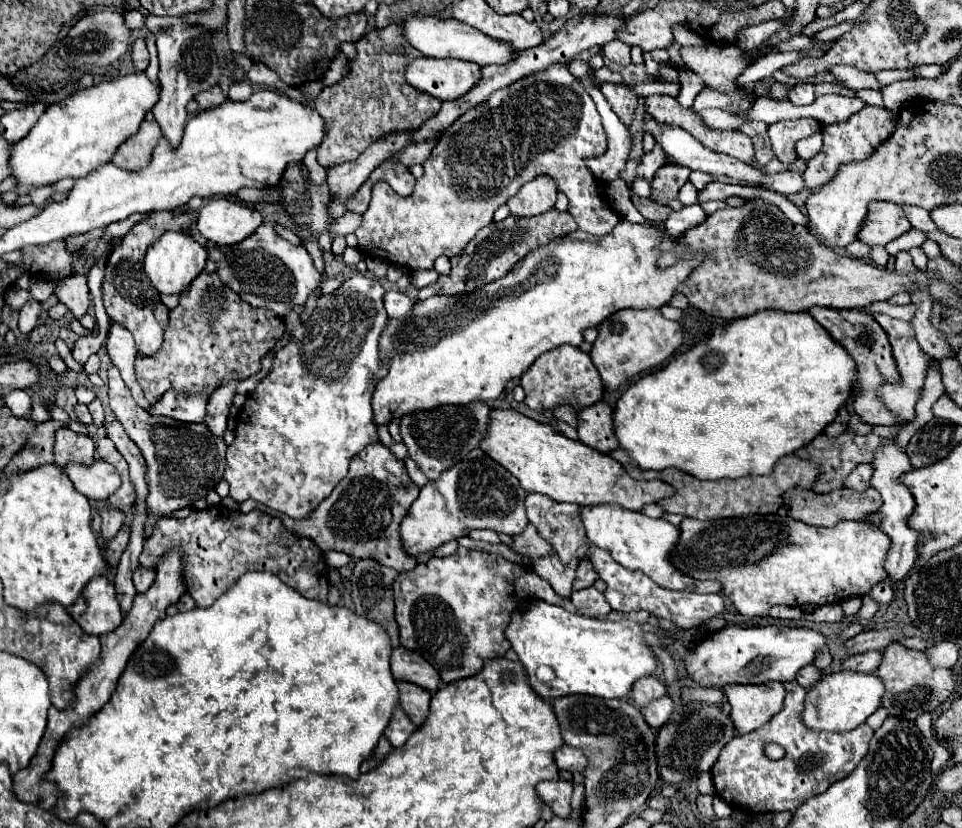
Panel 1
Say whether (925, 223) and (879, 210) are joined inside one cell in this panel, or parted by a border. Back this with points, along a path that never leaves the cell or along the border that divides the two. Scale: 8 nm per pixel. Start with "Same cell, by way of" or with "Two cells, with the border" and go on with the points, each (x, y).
Two cells, with the border (902, 204), (904, 213), (906, 213), (906, 217), (908, 217), (908, 220), (910, 221), (913, 229)

